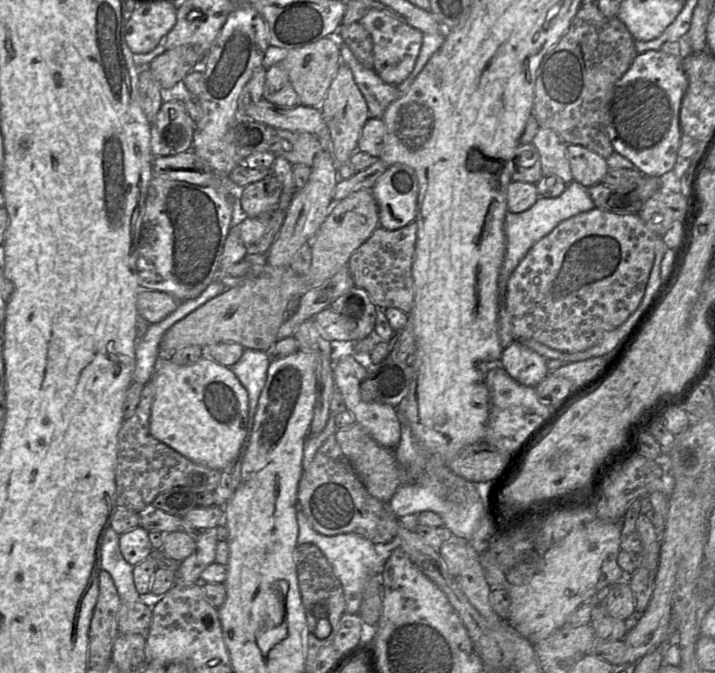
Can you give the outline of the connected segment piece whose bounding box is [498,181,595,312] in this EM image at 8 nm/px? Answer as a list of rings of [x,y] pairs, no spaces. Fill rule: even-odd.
[[[576,181],[566,185],[563,193],[555,198],[538,197],[535,204],[528,210],[520,213],[507,212],[504,221],[504,233],[506,237],[506,249],[504,260],[498,277],[498,312],[501,305],[503,290],[507,290],[508,280],[518,264],[526,256],[528,251],[543,237],[548,235],[559,223],[595,207],[590,198],[587,187]]]

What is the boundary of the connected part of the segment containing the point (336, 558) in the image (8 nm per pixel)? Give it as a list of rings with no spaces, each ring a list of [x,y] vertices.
[[[299,508],[296,518],[298,524],[297,545],[310,543],[321,550],[341,583],[346,604],[345,613],[358,614],[369,579],[373,576],[382,576],[386,559],[390,552],[398,547],[395,545],[395,538],[392,544],[374,545],[366,538],[353,533],[325,536],[312,528],[305,514]]]

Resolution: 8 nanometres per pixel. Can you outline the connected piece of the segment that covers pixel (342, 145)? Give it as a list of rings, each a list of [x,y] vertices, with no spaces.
[[[341,62],[337,72],[319,106],[325,126],[329,149],[337,165],[349,162],[351,155],[357,151],[357,143],[361,130],[370,117],[363,95],[354,81],[351,69]]]

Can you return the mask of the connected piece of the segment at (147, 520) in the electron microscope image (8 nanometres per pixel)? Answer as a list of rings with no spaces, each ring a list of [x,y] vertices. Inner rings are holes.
[[[148,505],[142,511],[138,512],[139,527],[148,532],[158,531],[160,533],[186,532],[196,537],[200,531],[194,530],[183,517],[173,516],[163,512],[160,509]]]

